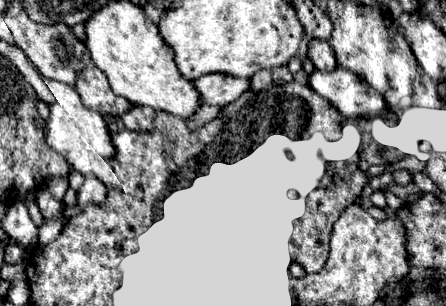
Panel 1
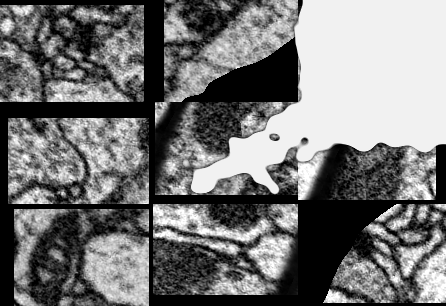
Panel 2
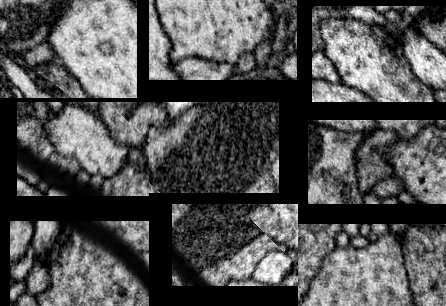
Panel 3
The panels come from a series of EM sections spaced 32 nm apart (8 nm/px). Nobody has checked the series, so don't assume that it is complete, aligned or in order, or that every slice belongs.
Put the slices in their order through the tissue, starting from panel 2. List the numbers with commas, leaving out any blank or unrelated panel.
2, 1, 3

